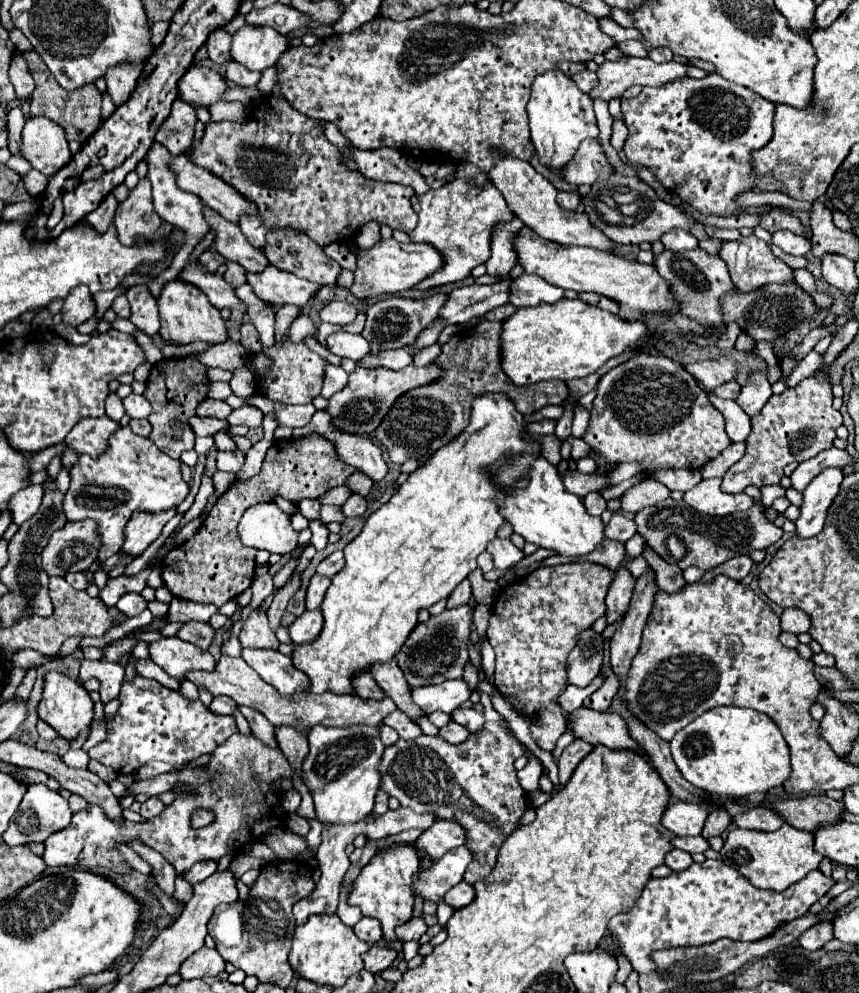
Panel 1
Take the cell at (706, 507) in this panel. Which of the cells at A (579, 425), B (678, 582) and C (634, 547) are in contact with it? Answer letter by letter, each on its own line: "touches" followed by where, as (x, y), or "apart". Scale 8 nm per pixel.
A: apart
B: apart
C: apart

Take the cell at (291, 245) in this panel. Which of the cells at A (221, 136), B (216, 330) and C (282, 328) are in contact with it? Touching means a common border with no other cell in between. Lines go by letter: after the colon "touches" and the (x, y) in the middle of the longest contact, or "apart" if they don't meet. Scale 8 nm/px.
A: touches (293, 227)
B: apart
C: apart

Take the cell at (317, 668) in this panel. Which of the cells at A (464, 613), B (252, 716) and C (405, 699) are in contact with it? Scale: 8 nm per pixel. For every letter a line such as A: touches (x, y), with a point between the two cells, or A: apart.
A: touches (405, 640)
B: apart
C: touches (382, 663)

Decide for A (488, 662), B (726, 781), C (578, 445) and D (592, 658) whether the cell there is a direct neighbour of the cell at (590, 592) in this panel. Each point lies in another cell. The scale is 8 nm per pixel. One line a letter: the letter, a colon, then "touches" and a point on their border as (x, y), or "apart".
A: touches (493, 651)
B: apart
C: apart
D: touches (570, 652)

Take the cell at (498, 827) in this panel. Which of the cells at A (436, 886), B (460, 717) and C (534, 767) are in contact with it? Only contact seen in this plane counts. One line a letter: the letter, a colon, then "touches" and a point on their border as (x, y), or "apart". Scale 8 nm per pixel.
A: touches (469, 862)
B: touches (479, 728)
C: touches (518, 782)

